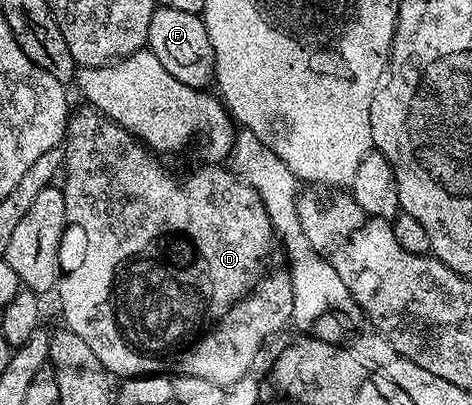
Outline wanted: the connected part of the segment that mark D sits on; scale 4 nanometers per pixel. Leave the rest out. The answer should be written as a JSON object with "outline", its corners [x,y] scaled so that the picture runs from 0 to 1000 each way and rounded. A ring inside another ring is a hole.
{"outline":[[[169,259],[169,267],[155,272],[144,289],[144,321],[140,341],[131,356],[136,368],[136,410],[131,415],[131,469],[140,486],[140,558],[131,575],[131,605],[127,607],[127,686],[123,691],[123,721],[127,719],[127,768],[136,775],[133,805],[153,817],[182,852],[191,852],[191,864],[208,879],[208,891],[229,914],[239,931],[278,931],[284,926],[320,926],[324,921],[362,921],[367,928],[400,926],[403,931],[430,931],[436,941],[453,941],[453,951],[470,958],[494,956],[515,926],[528,923],[536,914],[534,904],[542,896],[542,874],[551,867],[551,854],[566,842],[574,827],[585,827],[602,805],[619,798],[619,765],[623,763],[623,714],[619,711],[619,672],[610,635],[602,615],[593,583],[585,578],[581,556],[555,506],[555,486],[515,442],[506,440],[498,422],[475,407],[441,407],[449,412],[424,412],[409,432],[398,432],[390,444],[371,442],[343,405],[337,402],[333,385],[316,365],[307,363],[288,336],[278,333],[267,319],[252,314],[233,289],[225,289],[206,274],[203,267],[184,259]]]}

